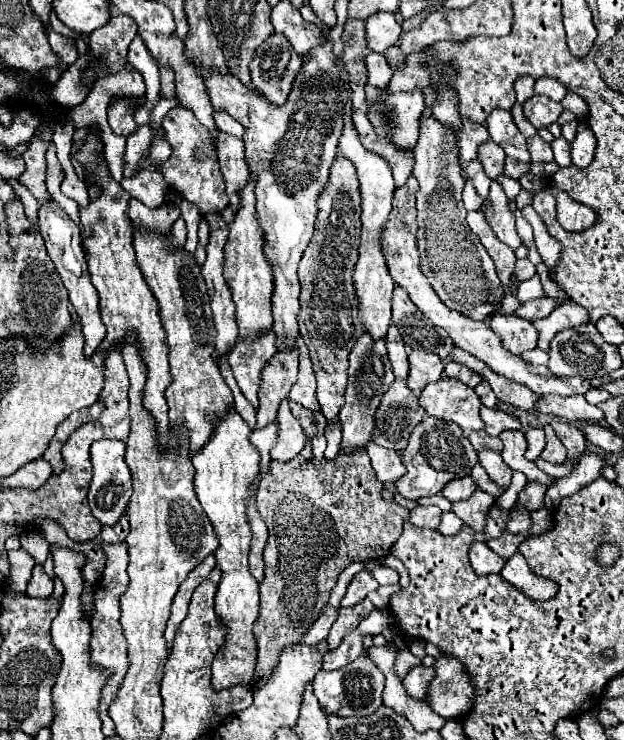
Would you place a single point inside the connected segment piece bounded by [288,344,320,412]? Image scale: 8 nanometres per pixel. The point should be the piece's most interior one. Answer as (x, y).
(303, 392)

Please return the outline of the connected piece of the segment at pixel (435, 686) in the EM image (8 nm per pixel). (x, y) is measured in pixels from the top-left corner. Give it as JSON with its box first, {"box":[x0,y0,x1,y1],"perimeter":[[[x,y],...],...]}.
{"box":[426,656,474,718],"perimeter":[[[450,656],[437,659],[434,680],[429,685],[426,700],[430,708],[444,718],[462,718],[474,702],[474,688],[464,672],[464,666]]]}

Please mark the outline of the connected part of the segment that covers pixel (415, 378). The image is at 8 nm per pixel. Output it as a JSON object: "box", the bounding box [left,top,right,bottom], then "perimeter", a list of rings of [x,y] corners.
{"box":[408,350,442,390],"perimeter":[[[412,350],[410,352],[410,374],[408,374],[408,388],[410,390],[424,390],[426,384],[436,382],[442,376],[442,360],[430,352]]]}

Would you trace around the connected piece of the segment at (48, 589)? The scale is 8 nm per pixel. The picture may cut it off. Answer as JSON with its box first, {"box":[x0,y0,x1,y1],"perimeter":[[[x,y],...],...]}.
{"box":[28,568,52,598],"perimeter":[[[36,568],[28,584],[28,596],[50,598],[50,594],[52,594],[52,580],[42,572],[42,568]]]}

